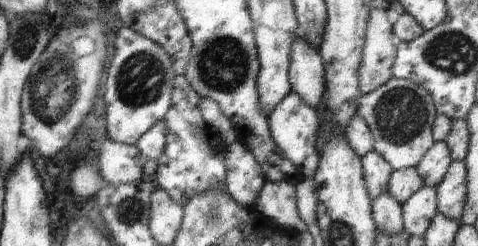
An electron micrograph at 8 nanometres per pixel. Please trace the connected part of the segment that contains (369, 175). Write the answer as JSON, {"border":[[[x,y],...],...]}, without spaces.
{"border":[[[376,151],[363,156],[361,163],[368,196],[370,200],[376,200],[388,191],[392,167]]]}

